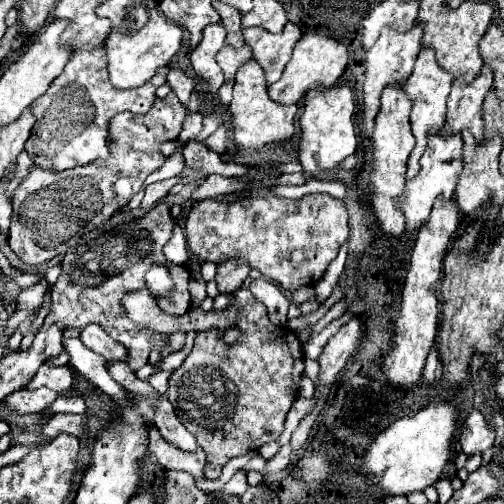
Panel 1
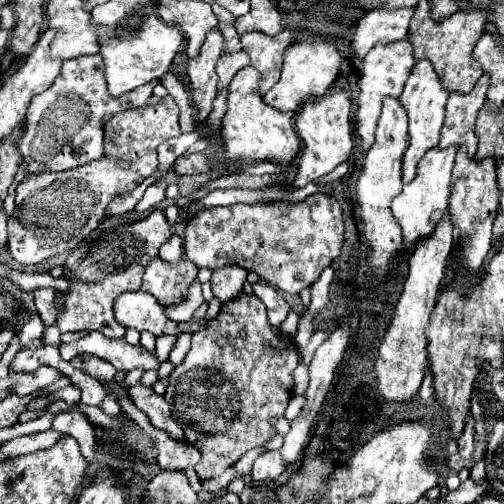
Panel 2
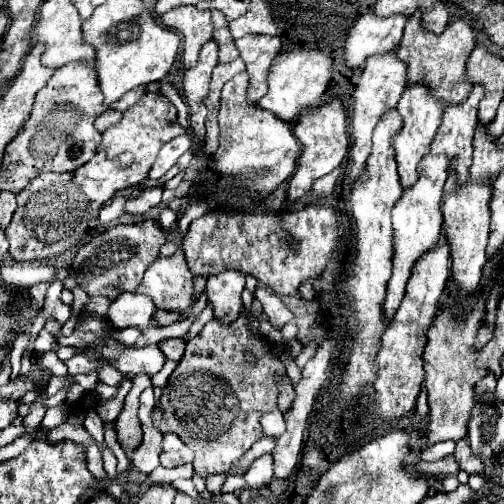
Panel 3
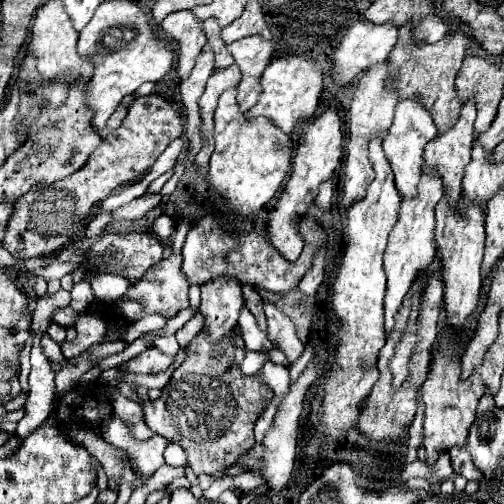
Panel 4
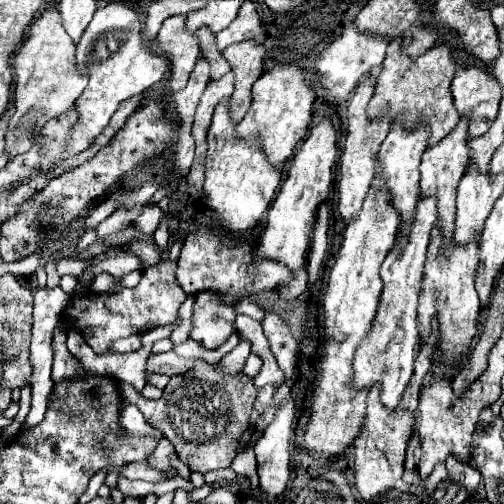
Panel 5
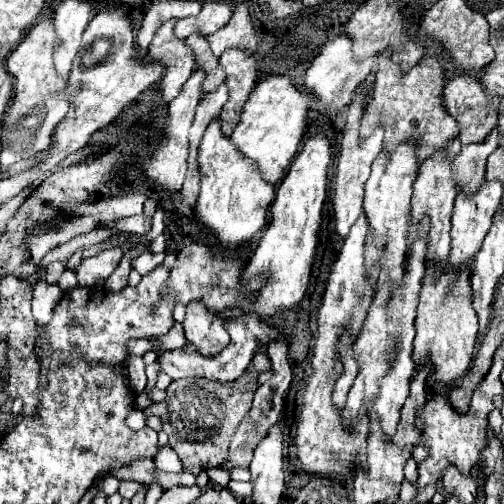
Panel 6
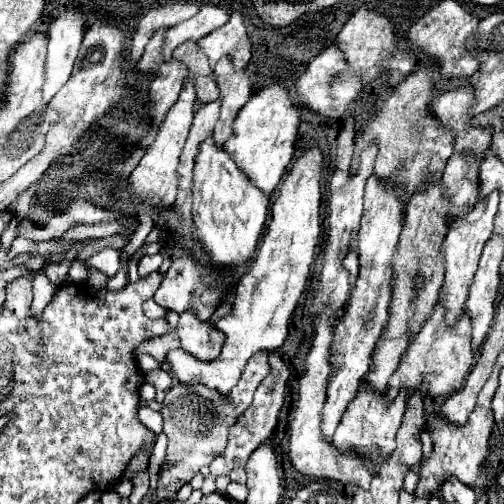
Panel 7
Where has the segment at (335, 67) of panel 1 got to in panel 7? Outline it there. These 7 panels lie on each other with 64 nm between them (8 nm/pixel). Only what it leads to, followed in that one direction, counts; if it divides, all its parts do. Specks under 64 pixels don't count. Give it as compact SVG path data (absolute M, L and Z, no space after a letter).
M276 82L264 86L262 90L256 90L234 120L234 134L226 140L228 152L248 174L248 178L268 194L272 194L294 158L300 114L302 106L292 100L282 82Z

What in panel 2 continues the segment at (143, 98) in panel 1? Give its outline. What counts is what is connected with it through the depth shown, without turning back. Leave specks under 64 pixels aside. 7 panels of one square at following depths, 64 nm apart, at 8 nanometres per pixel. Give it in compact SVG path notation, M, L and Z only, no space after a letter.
M100 54L78 56L78 58L66 60L62 64L62 70L60 70L58 78L52 82L52 86L46 92L34 96L32 102L30 102L30 108L28 108L28 114L26 114L26 134L18 142L20 154L28 162L28 174L44 172L44 170L62 172L62 170L78 168L82 164L88 164L92 160L102 158L104 156L104 144L102 144L104 124L102 124L102 118L106 114L116 114L116 112L122 112L122 110L128 110L128 108L144 108L158 82L160 80L152 80L152 82L148 82L148 84L144 84L144 86L140 86L132 92L126 92L126 94L114 98L108 92L108 84L106 84L106 78L104 78L104 62L102 62Z

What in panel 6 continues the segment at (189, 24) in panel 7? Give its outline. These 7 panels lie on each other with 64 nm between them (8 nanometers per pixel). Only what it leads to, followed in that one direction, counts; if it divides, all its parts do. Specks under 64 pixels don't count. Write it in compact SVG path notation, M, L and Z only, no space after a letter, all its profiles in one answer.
M206 2L202 6L202 12L198 16L188 16L178 20L174 34L180 38L188 38L194 32L200 34L212 34L220 28L224 28L230 18L234 14L234 6L232 4L222 4L222 2Z

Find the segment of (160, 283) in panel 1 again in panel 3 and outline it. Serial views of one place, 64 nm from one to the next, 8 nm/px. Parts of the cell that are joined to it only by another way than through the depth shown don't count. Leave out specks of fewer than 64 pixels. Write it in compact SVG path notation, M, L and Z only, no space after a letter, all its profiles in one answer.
M178 250L172 258L156 258L152 266L146 268L146 274L142 278L142 284L138 286L138 294L148 294L156 308L164 310L186 310L190 300L192 300L192 284L194 284L194 274L186 264L184 252Z

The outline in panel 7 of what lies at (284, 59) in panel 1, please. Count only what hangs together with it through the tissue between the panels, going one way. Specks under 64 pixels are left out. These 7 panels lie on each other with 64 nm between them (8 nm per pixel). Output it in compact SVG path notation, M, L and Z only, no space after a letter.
M224 56L214 66L220 94L222 94L222 110L220 118L214 126L214 140L218 144L224 144L228 136L232 134L232 124L240 108L248 102L248 96L252 94L252 82L248 76L248 70L236 70L230 56Z

